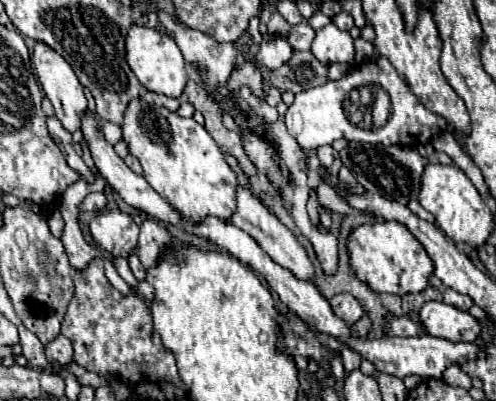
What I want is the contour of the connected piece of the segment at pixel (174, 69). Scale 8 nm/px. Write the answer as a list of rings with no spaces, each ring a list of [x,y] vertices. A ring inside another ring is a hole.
[[[133,25],[133,27],[129,27],[127,37],[125,37],[125,59],[145,89],[149,89],[153,93],[163,93],[167,97],[181,95],[181,91],[187,83],[185,59],[179,51],[177,43],[173,43],[171,37],[167,37],[155,29],[149,29],[149,27]]]

